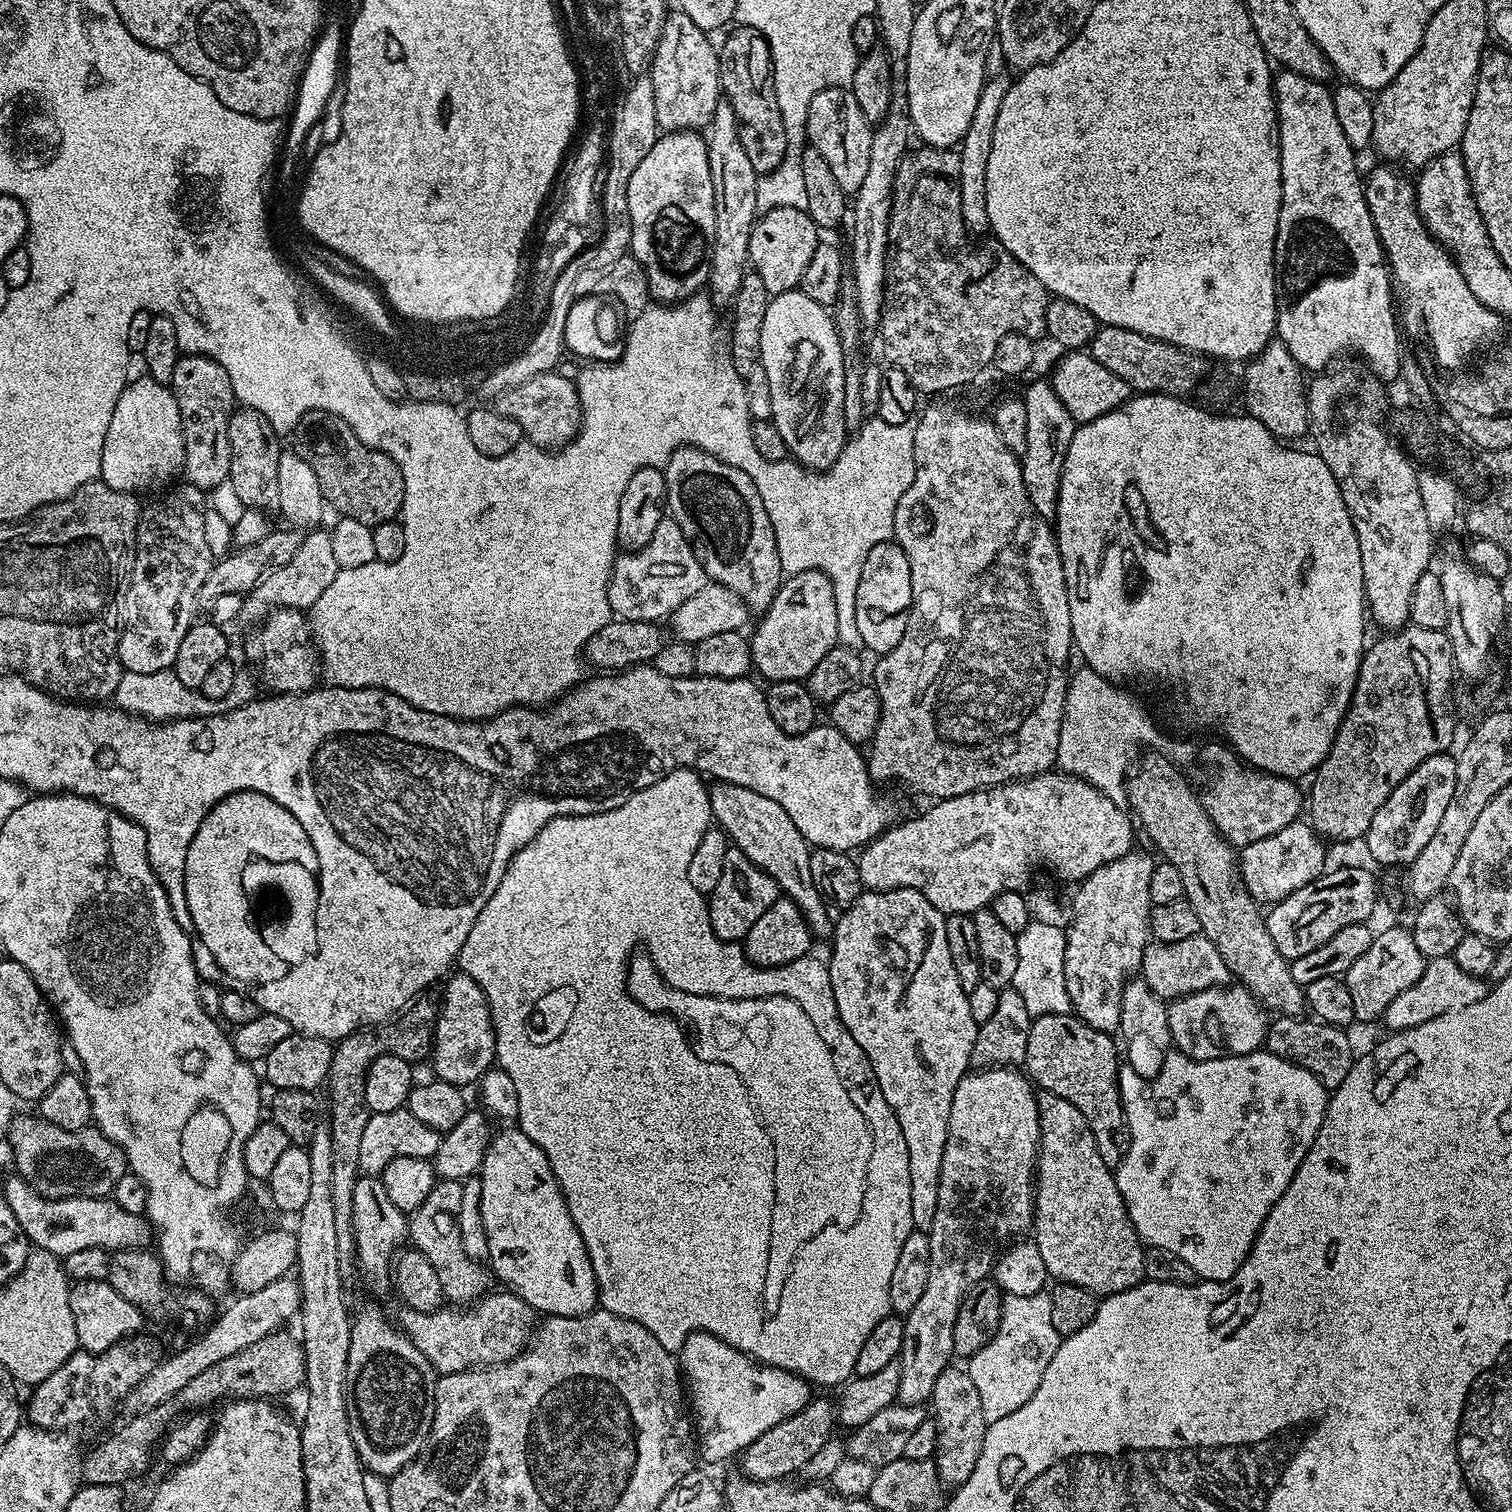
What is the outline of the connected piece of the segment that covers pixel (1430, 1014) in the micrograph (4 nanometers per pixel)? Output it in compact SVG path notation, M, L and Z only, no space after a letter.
M1434 956L1425 963L1422 978L1414 982L1410 990L1404 990L1386 1006L1382 1024L1388 1027L1389 1033L1405 1032L1407 1028L1422 1026L1422 1022L1430 1022L1442 1014L1450 1014L1450 1010L1462 1010L1466 1006L1474 1006L1474 1002L1482 1002L1486 998L1490 984L1487 979L1468 974L1458 966L1451 956Z

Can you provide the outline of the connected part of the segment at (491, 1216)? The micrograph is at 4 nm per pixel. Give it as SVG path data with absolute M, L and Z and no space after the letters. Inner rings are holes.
M519 1127L504 1128L489 1139L478 1179L482 1186L480 1205L488 1243L487 1263L490 1268L492 1264L497 1278L504 1283L501 1285L515 1292L540 1314L580 1316L593 1311L598 1304L598 1289L592 1263L544 1151Z

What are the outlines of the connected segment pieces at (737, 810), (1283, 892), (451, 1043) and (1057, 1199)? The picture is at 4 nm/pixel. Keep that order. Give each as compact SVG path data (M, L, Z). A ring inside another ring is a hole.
M716 782L708 788L712 819L722 829L725 836L735 847L739 848L754 866L758 866L776 881L776 887L787 899L802 910L804 921L813 937L831 937L834 931L834 920L830 909L820 896L818 886L810 875L810 845L808 839L794 826L794 821L774 798L746 790L746 786Z
M1298 818L1290 826L1278 830L1278 834L1267 836L1243 845L1238 852L1238 871L1244 887L1257 902L1285 900L1290 894L1302 890L1314 882L1325 871L1325 841L1315 832L1311 823Z
M463 974L447 977L444 1001L439 1001L436 1013L436 1035L432 1038L430 1065L435 1079L457 1086L475 1085L493 1067L496 1058L496 1031L492 1025L492 1008L484 991L474 978Z
M1041 1091L1037 1095L1036 1105L1040 1119L1040 1146L1036 1153L1030 1232L1038 1246L1038 1254L1042 1254L1042 1262L1046 1262L1049 1277L1061 1284L1085 1288L1097 1298L1130 1290L1144 1280L1145 1245L1130 1222L1113 1169L1110 1164L1108 1168L1096 1145L1096 1133L1086 1122L1082 1110L1066 1102L1066 1098Z

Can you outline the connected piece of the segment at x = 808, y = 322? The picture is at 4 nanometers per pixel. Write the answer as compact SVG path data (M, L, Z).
M799 290L783 292L771 297L766 306L766 319L762 321L762 342L760 343L758 363L766 370L766 378L770 381L771 422L774 426L778 426L778 430L781 431L782 439L786 441L791 459L795 460L797 464L803 464L809 470L827 470L833 467L841 452L845 451L846 448L846 429L844 427L844 411L842 410L842 402L844 401L844 351L836 333L833 313L829 309L818 306L818 302L814 302L814 298L810 298L805 292Z

